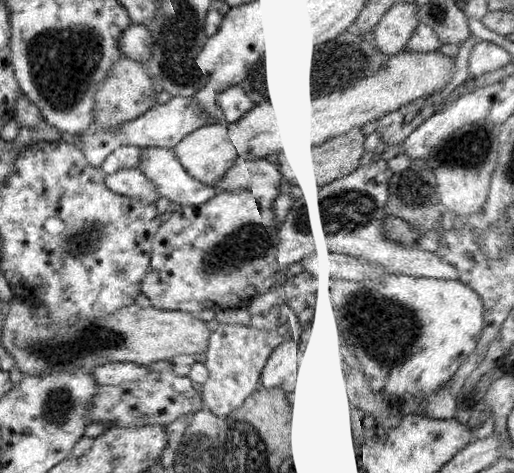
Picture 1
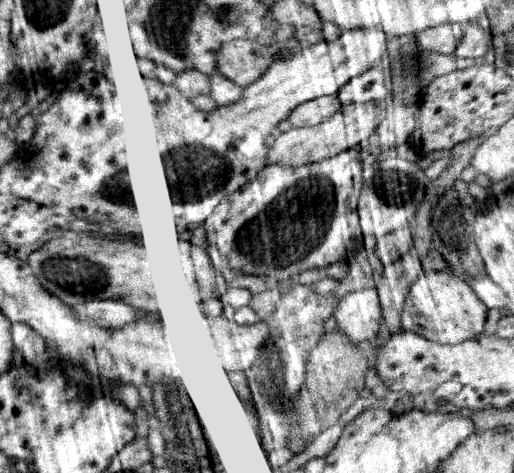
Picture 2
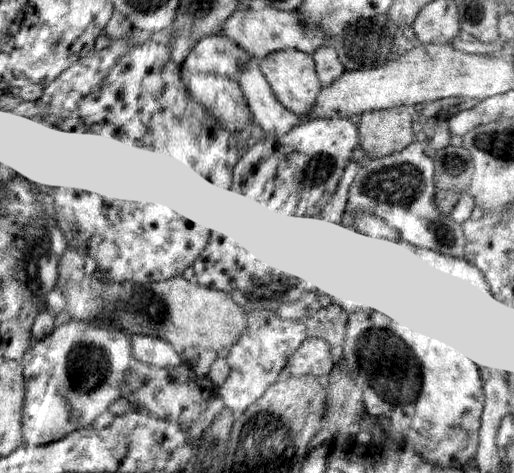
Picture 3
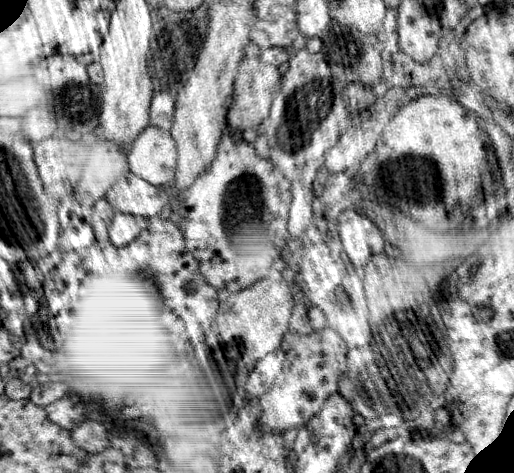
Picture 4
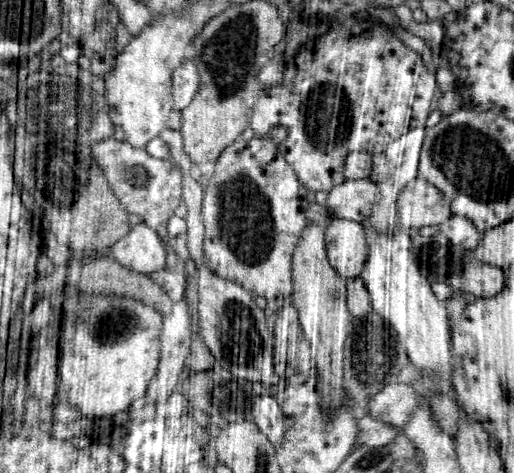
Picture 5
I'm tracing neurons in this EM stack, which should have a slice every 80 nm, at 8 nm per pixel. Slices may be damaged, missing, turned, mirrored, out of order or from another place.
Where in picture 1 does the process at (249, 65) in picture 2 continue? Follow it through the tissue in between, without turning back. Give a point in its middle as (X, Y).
(127, 92)

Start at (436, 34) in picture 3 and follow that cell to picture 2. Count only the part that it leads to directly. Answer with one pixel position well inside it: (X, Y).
(445, 39)

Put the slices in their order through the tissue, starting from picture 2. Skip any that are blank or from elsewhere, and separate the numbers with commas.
2, 5, 4, 1, 3

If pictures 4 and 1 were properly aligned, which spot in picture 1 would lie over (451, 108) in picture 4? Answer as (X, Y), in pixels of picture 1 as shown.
(473, 311)

